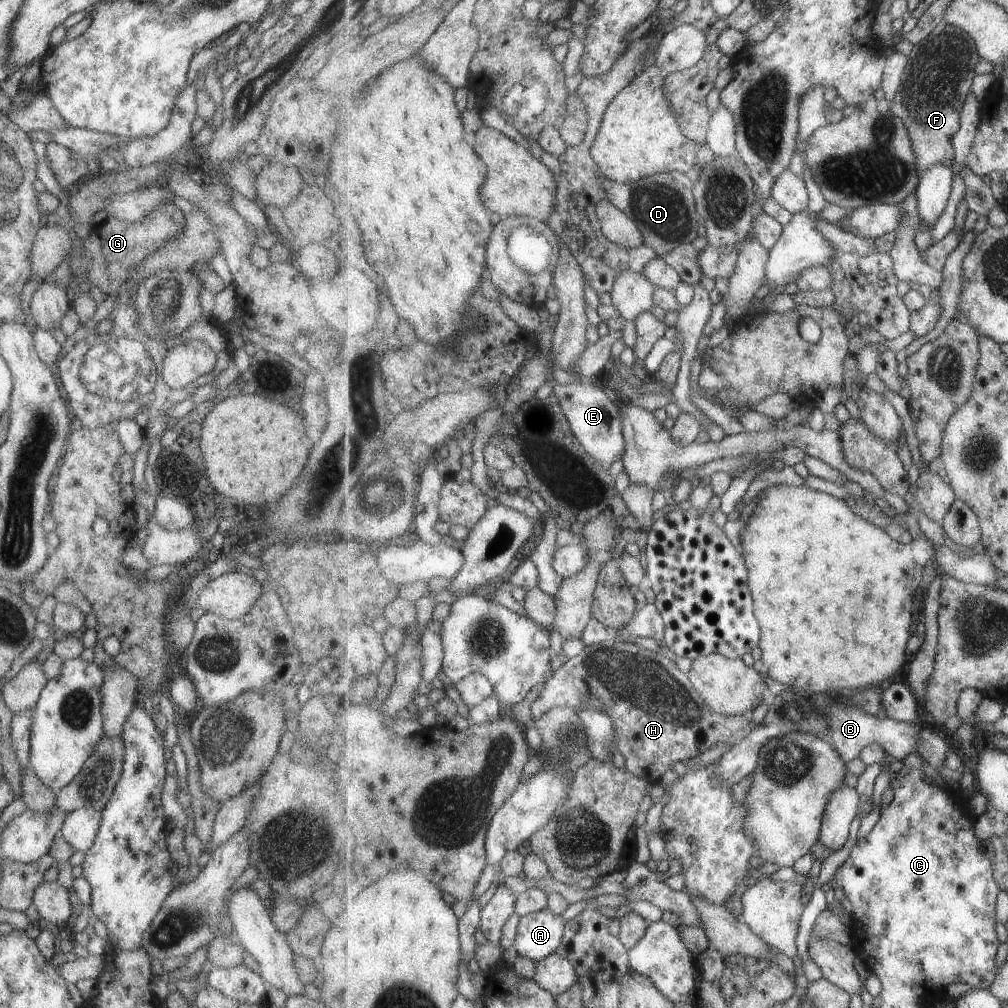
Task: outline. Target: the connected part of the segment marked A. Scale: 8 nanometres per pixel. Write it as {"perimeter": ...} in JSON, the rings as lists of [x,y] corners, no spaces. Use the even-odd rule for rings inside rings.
{"perimeter":[[[550,908],[522,917],[514,944],[518,954],[536,964],[553,956],[563,944],[568,918]]]}

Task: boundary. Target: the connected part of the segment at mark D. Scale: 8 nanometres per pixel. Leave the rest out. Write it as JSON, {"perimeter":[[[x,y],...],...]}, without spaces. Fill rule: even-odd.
{"perimeter":[[[672,172],[649,177],[636,183],[620,183],[608,179],[604,184],[609,191],[610,201],[616,204],[623,212],[626,212],[640,226],[642,233],[646,236],[646,245],[654,248],[659,257],[665,258],[676,248],[688,244],[693,245],[696,242],[696,238],[700,238],[703,217],[699,214],[695,198],[696,180],[694,175]]]}

